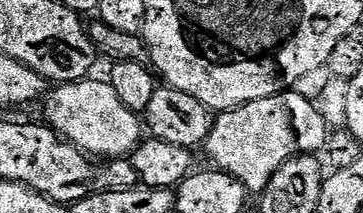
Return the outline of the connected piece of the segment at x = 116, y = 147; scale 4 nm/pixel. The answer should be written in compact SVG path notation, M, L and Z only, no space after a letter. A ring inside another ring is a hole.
M107 80L69 81L55 86L47 94L44 117L47 128L70 145L75 145L81 153L92 159L124 159L141 144L142 121L131 113L120 99L118 91ZM48 120L48 121L47 121ZM100 157L100 158L96 158Z

